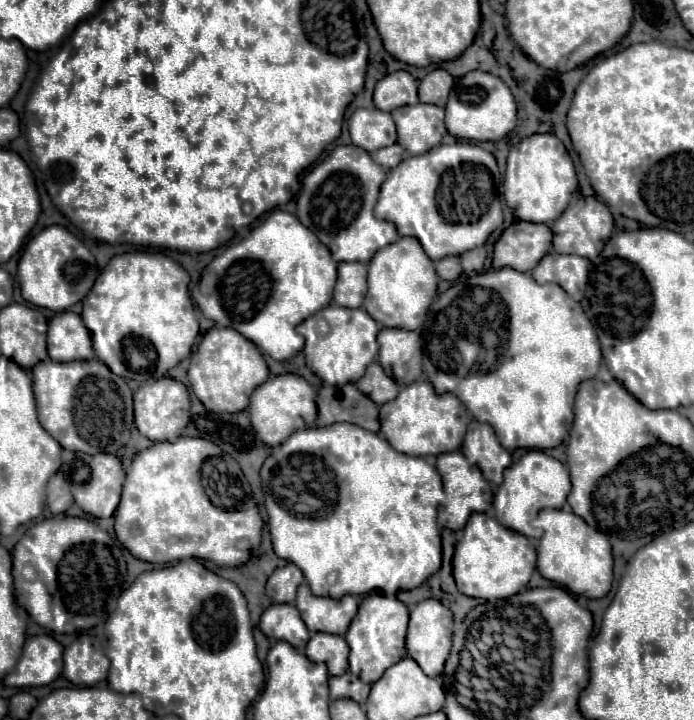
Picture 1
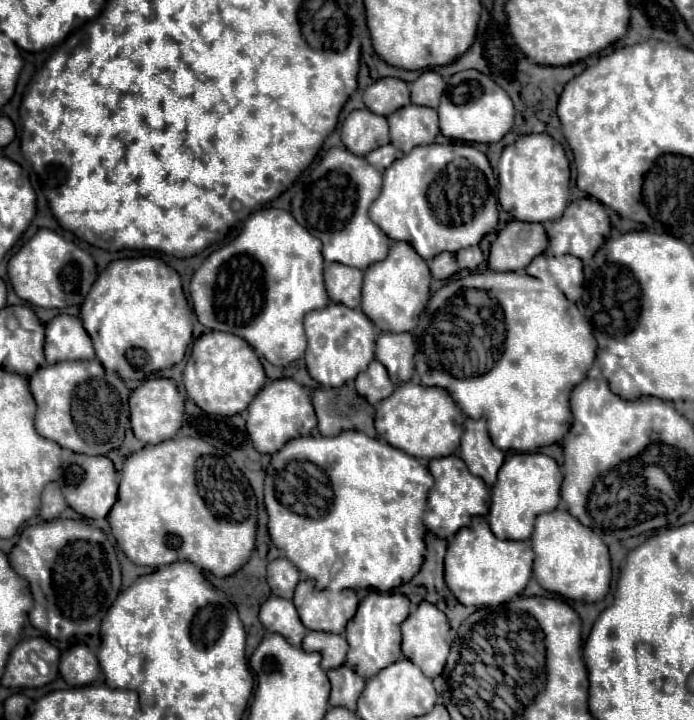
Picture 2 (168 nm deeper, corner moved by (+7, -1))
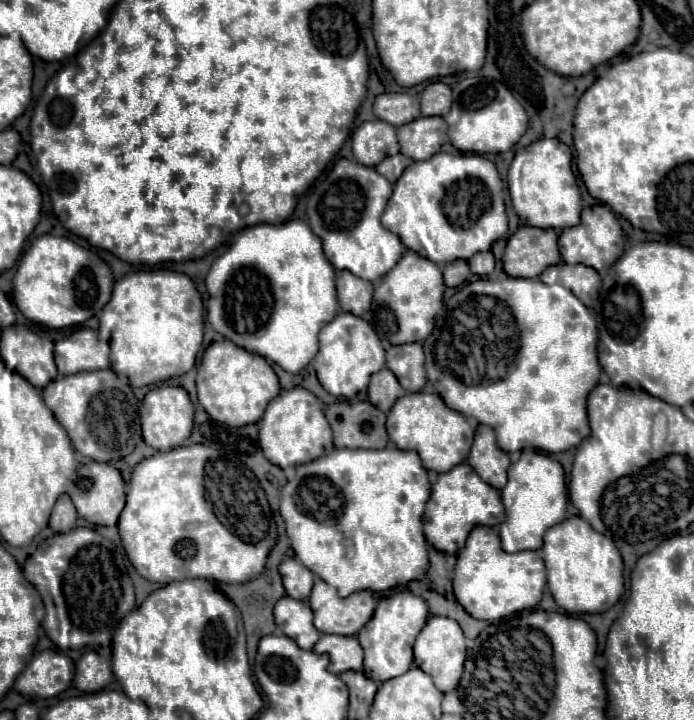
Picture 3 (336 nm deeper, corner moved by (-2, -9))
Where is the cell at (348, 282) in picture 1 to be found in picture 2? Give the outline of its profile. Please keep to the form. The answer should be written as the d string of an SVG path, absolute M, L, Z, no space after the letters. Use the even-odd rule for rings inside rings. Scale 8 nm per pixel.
M337 262L325 264L325 286L333 302L341 302L349 308L357 308L361 302L363 272Z

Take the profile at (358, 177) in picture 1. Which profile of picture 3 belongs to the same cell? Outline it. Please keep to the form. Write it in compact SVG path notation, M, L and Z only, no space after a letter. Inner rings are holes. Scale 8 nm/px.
M340 158L328 176L314 186L306 206L306 218L314 234L322 238L324 254L338 272L350 270L352 274L374 282L396 266L406 248L396 234L380 224L390 194L392 184L384 176L374 168L346 158Z

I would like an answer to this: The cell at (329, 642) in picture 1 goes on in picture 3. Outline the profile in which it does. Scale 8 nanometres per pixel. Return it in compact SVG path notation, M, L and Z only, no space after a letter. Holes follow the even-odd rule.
M324 634L316 642L314 652L330 656L328 670L334 674L342 674L346 670L362 670L362 648L354 636Z

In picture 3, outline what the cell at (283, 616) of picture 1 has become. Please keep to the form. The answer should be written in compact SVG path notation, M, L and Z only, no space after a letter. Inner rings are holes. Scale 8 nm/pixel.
M282 596L274 606L276 626L302 646L302 650L312 650L320 638L320 632L312 624L312 610L306 602Z

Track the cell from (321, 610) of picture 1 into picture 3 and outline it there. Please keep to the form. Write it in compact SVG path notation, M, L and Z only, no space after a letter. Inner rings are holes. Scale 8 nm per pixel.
M320 578L314 582L308 604L314 610L314 626L322 634L356 636L374 612L374 598L370 590L340 598L336 590Z

